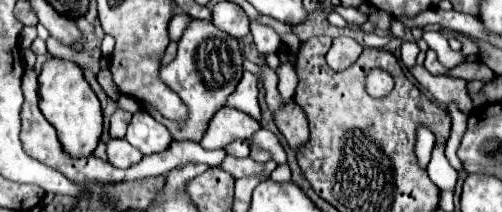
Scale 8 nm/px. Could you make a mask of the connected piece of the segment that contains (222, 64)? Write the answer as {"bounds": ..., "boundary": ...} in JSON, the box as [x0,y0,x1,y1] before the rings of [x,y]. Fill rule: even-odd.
{"bounds":[157,20,243,142],"boundary":[[[193,20],[179,40],[177,58],[161,68],[161,80],[185,102],[189,114],[185,120],[167,120],[157,114],[157,120],[169,128],[173,140],[199,142],[205,132],[205,122],[223,106],[227,96],[235,90],[243,74],[243,54],[233,36],[215,28],[209,20]]]}

